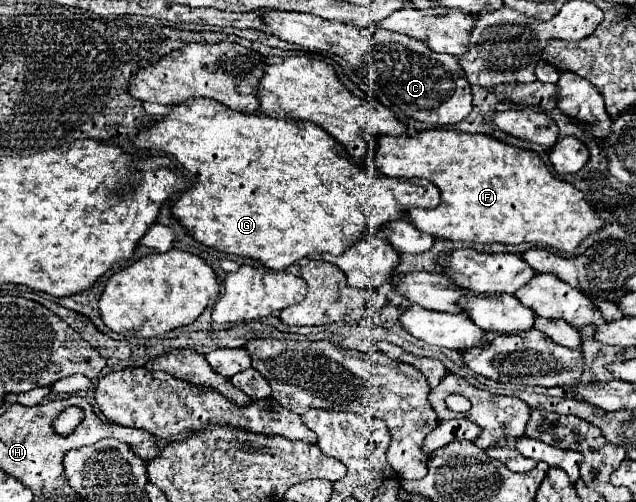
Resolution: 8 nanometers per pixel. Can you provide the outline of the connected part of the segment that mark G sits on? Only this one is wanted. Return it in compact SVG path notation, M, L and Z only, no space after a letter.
M195 98L175 106L163 120L135 136L133 144L167 152L197 176L197 184L173 204L175 218L195 240L227 254L255 258L271 270L287 270L297 260L315 254L339 256L371 230L401 220L411 208L437 208L441 204L441 192L431 180L389 178L367 160L355 160L343 148L337 150L335 138L317 124L241 114L211 98Z

